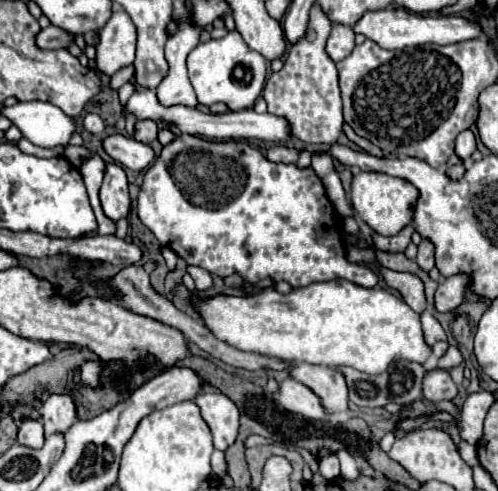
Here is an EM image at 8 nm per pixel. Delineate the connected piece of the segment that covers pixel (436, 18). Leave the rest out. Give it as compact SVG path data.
M400 7L366 13L354 25L354 31L366 35L368 39L376 41L384 49L418 47L418 45L424 45L424 43L450 45L450 43L460 43L460 41L482 37L482 27L476 21L470 21L470 19L464 19L464 17L458 17L458 15L416 15L416 13L400 9Z

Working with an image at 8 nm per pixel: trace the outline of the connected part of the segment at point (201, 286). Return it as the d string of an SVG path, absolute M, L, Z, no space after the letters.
M188 267L188 273L192 275L195 289L196 291L200 291L200 293L212 285L212 277L210 277L210 273L208 273L206 269L200 269L200 267Z

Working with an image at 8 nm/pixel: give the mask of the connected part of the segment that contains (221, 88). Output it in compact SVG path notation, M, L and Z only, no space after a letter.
M230 31L222 39L210 39L208 43L200 43L188 55L188 75L198 95L198 101L202 105L226 103L232 111L248 109L254 105L264 89L266 69L266 59L260 53L250 51L238 31Z

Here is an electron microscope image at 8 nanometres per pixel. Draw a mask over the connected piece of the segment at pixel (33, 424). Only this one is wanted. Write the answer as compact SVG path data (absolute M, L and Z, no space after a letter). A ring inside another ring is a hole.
M26 419L22 423L20 431L18 431L18 441L20 441L20 445L40 449L44 445L44 427L42 427L42 423Z

